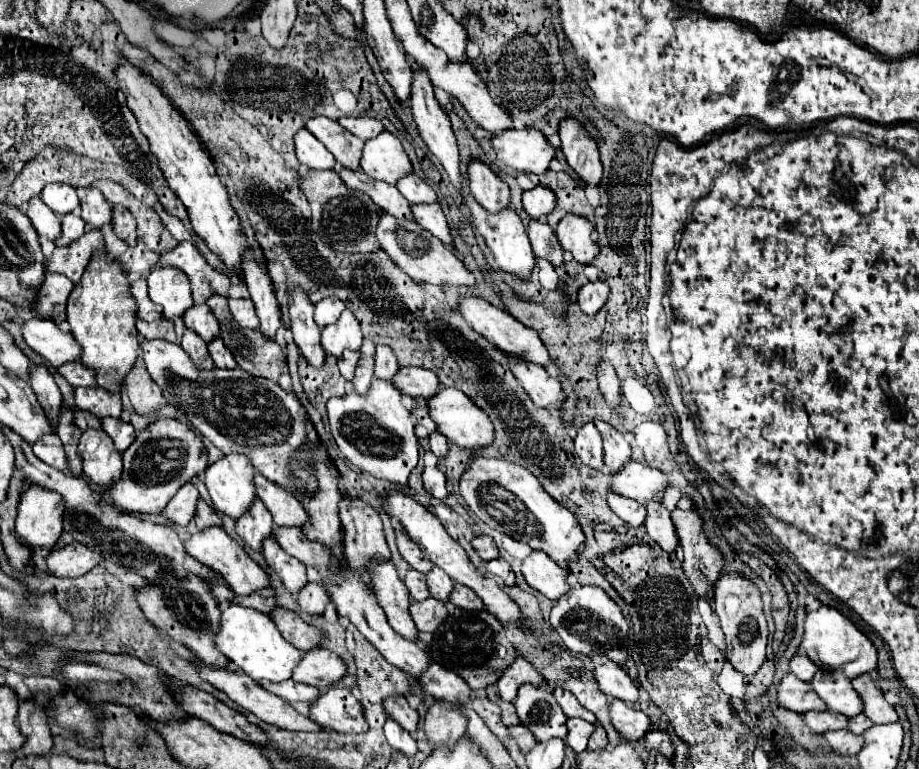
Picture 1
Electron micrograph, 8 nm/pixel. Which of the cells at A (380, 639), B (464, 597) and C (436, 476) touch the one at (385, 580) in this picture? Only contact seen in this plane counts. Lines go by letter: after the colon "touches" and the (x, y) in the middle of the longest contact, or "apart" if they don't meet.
A: touches (388, 623)
B: apart
C: apart

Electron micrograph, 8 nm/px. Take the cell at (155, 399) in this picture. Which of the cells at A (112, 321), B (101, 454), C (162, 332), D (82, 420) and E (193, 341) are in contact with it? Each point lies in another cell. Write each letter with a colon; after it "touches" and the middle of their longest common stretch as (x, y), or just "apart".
A: touches (131, 369)
B: apart
C: apart
D: apart
E: apart

